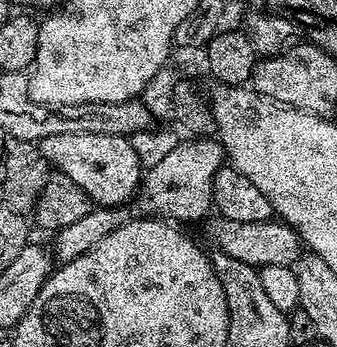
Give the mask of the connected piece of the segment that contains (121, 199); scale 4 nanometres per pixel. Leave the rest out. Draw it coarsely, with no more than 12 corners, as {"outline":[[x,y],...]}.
{"outline":[[42,137],[40,153],[92,200],[137,196],[142,165],[128,137]]}

